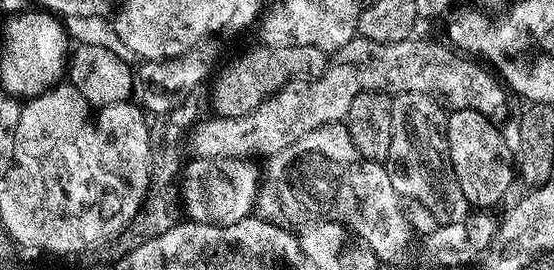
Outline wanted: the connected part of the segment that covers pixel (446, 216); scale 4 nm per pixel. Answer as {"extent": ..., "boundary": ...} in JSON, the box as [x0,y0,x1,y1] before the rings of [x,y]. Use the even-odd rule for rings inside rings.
{"extent":[387,94,471,224],"boundary":[[[403,94],[393,103],[391,124],[391,152],[387,169],[395,192],[402,199],[418,202],[435,216],[438,224],[459,224],[471,213],[467,196],[459,188],[457,179],[447,161],[445,149],[445,120],[447,114],[442,103],[425,94]]]}

